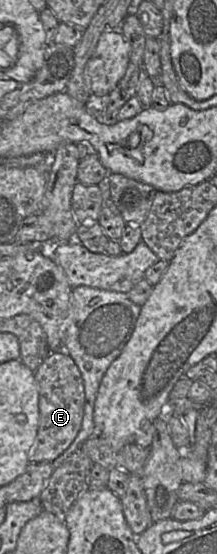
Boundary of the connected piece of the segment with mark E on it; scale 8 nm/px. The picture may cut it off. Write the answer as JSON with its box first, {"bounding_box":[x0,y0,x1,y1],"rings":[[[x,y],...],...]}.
{"bounding_box":[30,349,85,462],"rings":[[[63,349],[49,354],[35,371],[35,380],[40,419],[30,462],[53,462],[73,443],[81,429],[85,406],[84,382],[77,365]]]}

